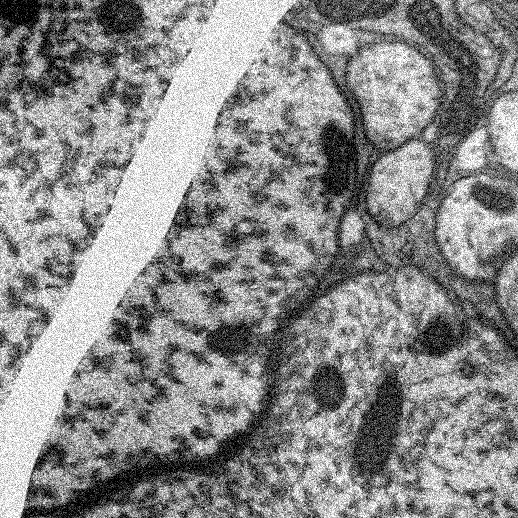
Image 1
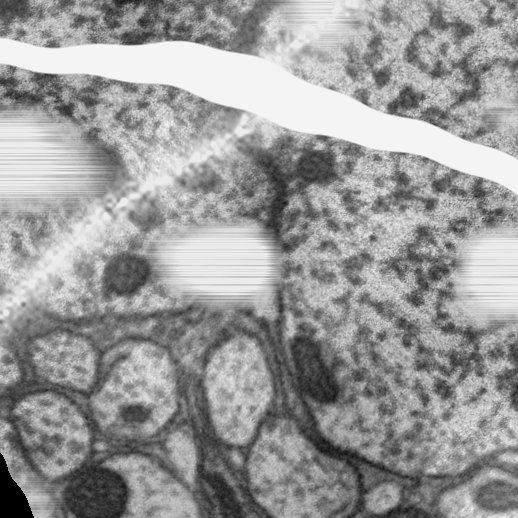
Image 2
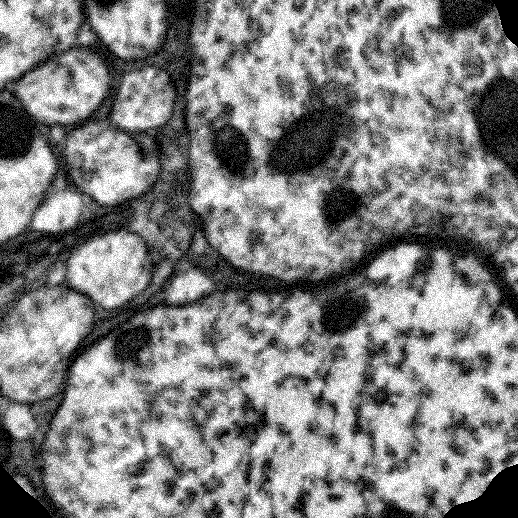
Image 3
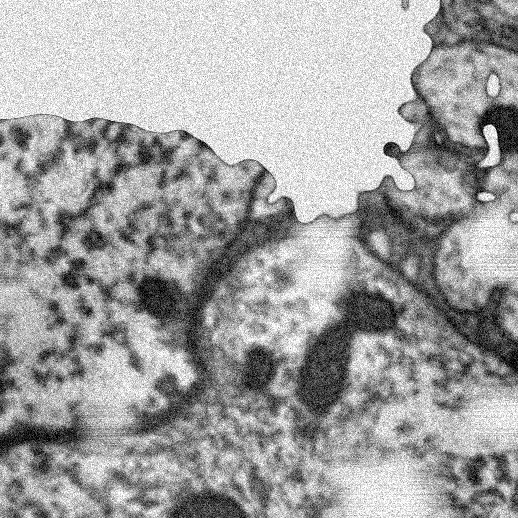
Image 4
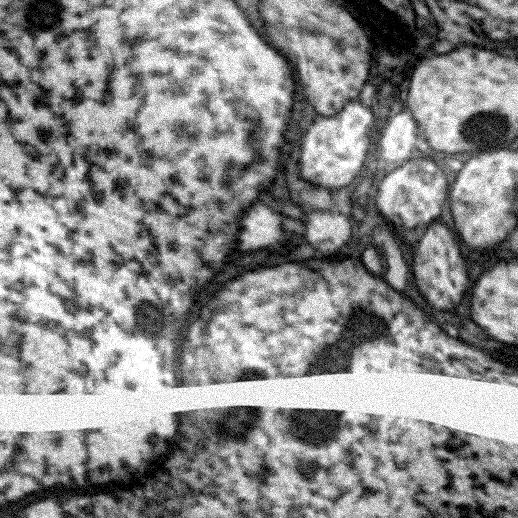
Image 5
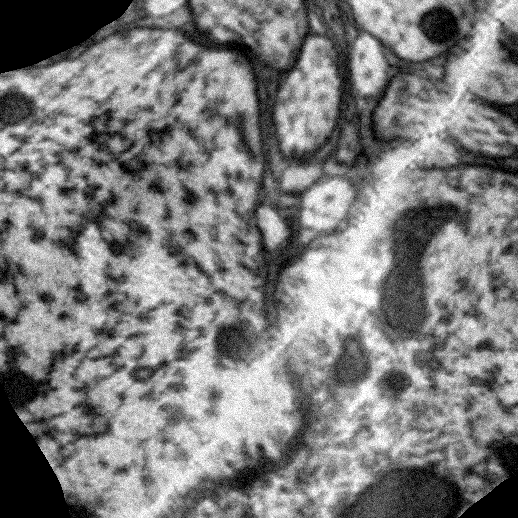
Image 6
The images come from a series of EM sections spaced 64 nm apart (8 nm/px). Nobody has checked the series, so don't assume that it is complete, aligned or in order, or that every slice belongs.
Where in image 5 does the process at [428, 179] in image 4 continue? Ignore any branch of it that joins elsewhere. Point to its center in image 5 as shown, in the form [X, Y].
[415, 193]

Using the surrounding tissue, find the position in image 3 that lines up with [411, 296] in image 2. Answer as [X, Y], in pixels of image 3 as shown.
[228, 424]

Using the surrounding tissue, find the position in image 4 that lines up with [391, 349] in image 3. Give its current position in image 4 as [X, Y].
[103, 315]

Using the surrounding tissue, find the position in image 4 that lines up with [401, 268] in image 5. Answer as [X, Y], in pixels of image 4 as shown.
[417, 254]

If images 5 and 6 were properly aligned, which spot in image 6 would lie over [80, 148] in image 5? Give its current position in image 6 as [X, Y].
[81, 209]

